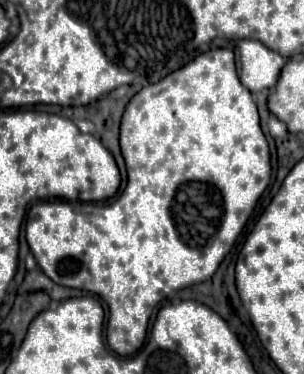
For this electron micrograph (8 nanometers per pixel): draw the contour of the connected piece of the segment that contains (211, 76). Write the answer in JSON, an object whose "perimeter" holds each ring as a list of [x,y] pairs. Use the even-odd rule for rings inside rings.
{"perimeter":[[[228,48],[208,50],[200,56],[196,56],[190,64],[186,64],[186,66],[178,68],[176,72],[172,72],[170,76],[166,76],[162,82],[142,88],[130,100],[130,104],[126,106],[126,112],[122,116],[120,148],[122,148],[122,156],[124,156],[126,168],[128,168],[128,184],[116,202],[112,202],[112,204],[84,202],[82,206],[80,203],[72,204],[65,200],[38,201],[38,204],[34,204],[30,208],[28,218],[26,218],[26,240],[30,244],[30,250],[32,250],[38,266],[50,280],[54,280],[60,286],[94,292],[108,306],[110,315],[106,326],[107,344],[114,354],[126,357],[134,355],[144,346],[146,328],[148,328],[150,316],[152,316],[152,310],[160,300],[190,285],[210,280],[214,276],[220,262],[230,252],[238,234],[246,226],[258,198],[268,188],[272,166],[270,166],[270,148],[268,148],[266,136],[260,128],[260,116],[258,116],[256,102],[252,100],[252,94],[246,92],[246,88],[242,88],[238,74],[236,74],[236,66],[234,66],[234,52]]]}

